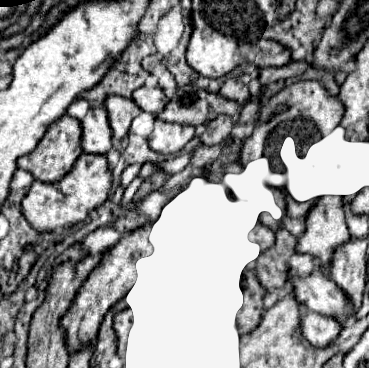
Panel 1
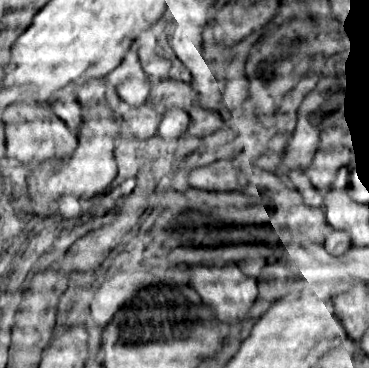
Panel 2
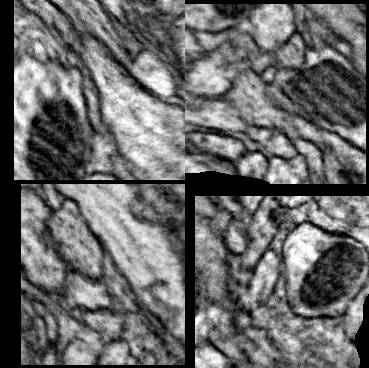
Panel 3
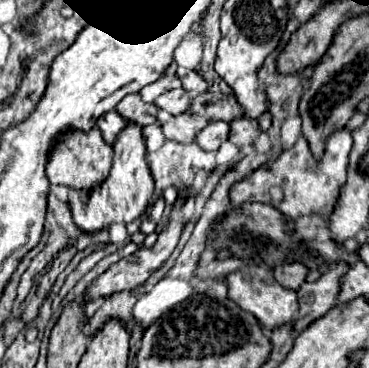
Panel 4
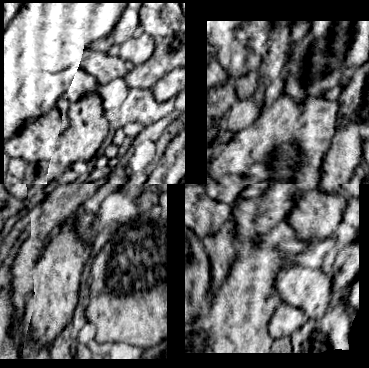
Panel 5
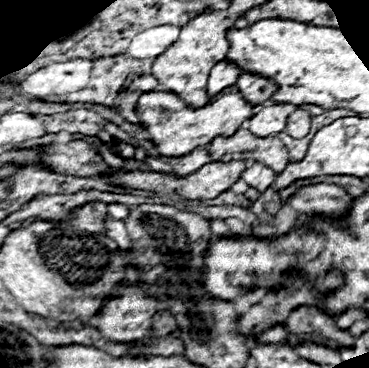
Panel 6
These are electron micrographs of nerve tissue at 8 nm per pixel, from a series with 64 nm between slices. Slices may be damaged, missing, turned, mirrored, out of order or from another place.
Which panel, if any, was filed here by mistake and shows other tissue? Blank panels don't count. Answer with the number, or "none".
none

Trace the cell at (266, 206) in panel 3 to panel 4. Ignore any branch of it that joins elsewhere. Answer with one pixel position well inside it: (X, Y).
(209, 107)

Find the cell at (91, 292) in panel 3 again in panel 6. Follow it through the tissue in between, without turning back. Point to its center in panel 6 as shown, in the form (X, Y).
(224, 76)

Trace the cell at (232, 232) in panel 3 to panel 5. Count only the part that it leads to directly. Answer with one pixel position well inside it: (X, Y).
(218, 102)

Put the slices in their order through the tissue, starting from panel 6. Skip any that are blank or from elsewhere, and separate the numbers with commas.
6, 2, 4, 5, 1, 3

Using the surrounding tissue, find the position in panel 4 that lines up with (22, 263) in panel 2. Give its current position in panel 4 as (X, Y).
(64, 277)

